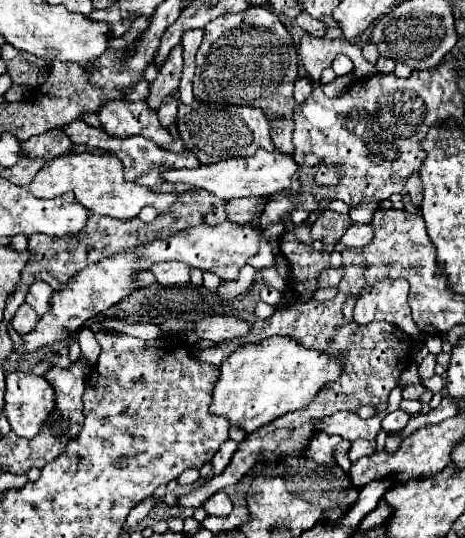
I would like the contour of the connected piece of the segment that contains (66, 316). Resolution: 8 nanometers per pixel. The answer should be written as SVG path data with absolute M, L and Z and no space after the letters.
M222 222L222 224L202 224L194 228L180 230L178 234L166 238L166 240L154 240L148 242L146 246L136 246L130 252L122 252L110 258L104 258L102 262L94 266L86 266L86 270L78 272L62 290L56 290L52 300L50 300L50 310L40 318L36 328L28 334L22 336L22 352L30 354L36 352L42 346L50 346L54 342L66 340L70 334L78 332L86 320L94 318L96 314L106 312L110 306L126 298L132 290L140 288L140 282L136 280L138 272L150 270L152 264L166 262L166 260L180 260L192 268L198 268L202 272L212 272L220 280L230 282L238 278L238 270L248 262L250 256L256 254L258 242L260 242L260 232L248 224L238 226L232 222Z

